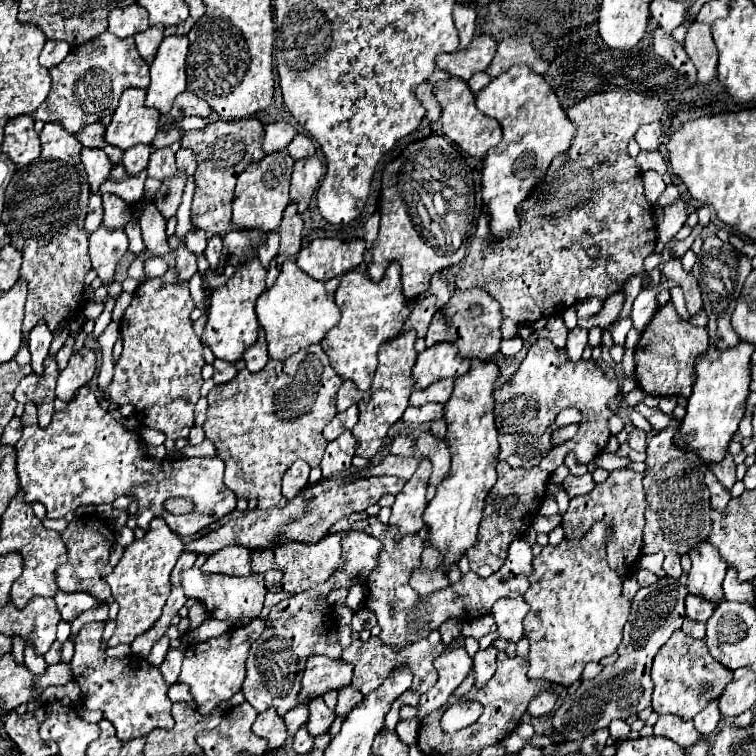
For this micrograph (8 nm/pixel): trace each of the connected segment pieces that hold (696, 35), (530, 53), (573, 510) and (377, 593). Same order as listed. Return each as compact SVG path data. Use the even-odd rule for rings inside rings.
M691 22L683 48L697 68L699 84L709 86L717 74L717 52L715 52L709 24Z
M517 34L517 36L507 36L507 42L499 44L499 50L493 58L493 62L489 64L489 74L497 76L501 72L505 72L507 68L511 68L511 64L525 64L529 66L533 72L543 74L547 70L547 62L541 60L541 56L533 50L531 38L527 34ZM519 38L517 44L513 44L511 40Z
M629 468L613 470L609 478L597 484L589 494L571 498L569 508L561 520L561 528L565 530L567 540L581 538L587 532L587 526L591 526L595 520L605 520L615 532L613 540L609 542L609 566L613 572L619 574L621 580L625 580L625 574L633 574L637 558L641 556L641 546L643 546L645 492L643 492L641 478L643 474L633 472Z
M369 516L365 520L357 520L351 524L349 532L365 532L373 538L379 538L383 542L383 550L379 552L377 558L377 568L367 576L365 586L367 586L367 598L365 598L365 608L375 612L377 622L381 626L381 640L391 644L393 648L401 648L403 644L415 642L421 638L421 634L429 634L431 630L437 630L445 620L449 618L469 618L469 616L483 616L489 614L493 604L499 598L517 598L523 596L529 588L529 576L533 572L533 556L531 556L531 546L525 540L515 540L509 546L509 556L505 564L499 568L499 572L481 578L475 576L473 572L461 576L461 580L445 590L427 594L427 596L417 596L415 590L409 586L409 576L415 568L419 568L419 556L421 550L425 548L423 540L417 534L403 536L403 540L395 540L395 526L379 522L377 516Z

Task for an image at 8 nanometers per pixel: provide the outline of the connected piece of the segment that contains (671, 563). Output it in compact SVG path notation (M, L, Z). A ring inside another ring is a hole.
M671 552L665 554L662 568L666 572L667 577L679 578L679 576L681 576L681 568L679 568L679 558L677 558L677 554L671 554Z

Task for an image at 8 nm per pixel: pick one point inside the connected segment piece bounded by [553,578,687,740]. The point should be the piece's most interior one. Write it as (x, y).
(624, 689)

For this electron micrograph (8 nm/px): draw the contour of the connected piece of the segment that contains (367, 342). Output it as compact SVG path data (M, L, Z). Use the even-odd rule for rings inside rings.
M391 262L383 280L373 282L357 270L349 270L341 276L341 284L335 292L335 304L341 310L341 322L325 334L321 346L329 356L333 370L353 380L359 390L369 390L373 374L377 370L377 350L383 342L399 334L403 322L409 318L411 308L401 292L401 270L397 262Z

